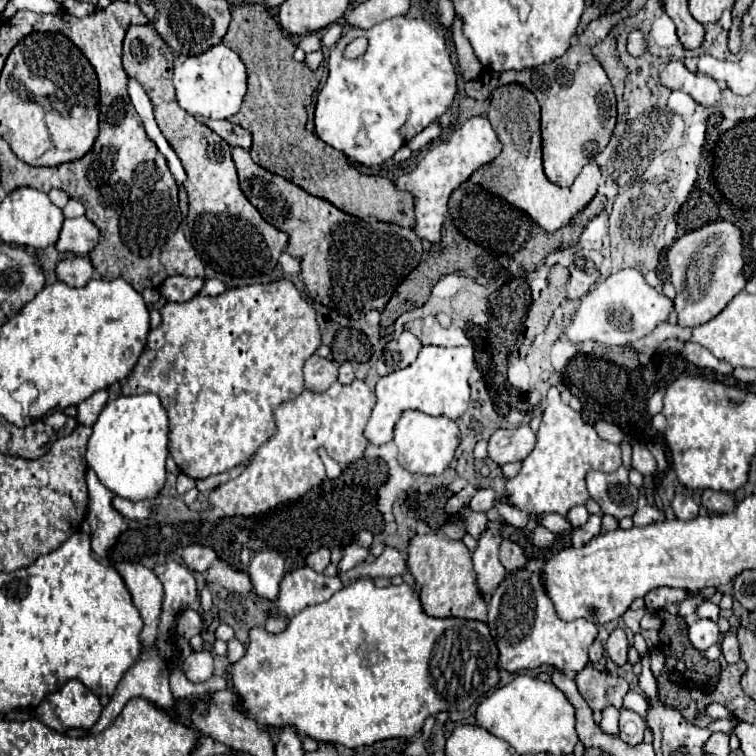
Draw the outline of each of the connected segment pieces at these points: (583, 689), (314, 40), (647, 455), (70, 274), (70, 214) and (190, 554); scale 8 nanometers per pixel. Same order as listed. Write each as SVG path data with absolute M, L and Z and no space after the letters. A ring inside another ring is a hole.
M585 666L585 670L575 674L575 682L591 710L603 710L607 706L615 706L617 710L621 710L621 700L629 692L629 682L625 678L597 672L591 666Z
M309 33L307 36L301 38L299 46L305 50L305 52L313 52L313 50L321 50L321 40L315 36L314 33Z
M633 442L633 464L635 470L639 470L643 476L647 474L655 474L657 464L655 458L651 456L651 452L647 450L647 446L643 442Z
M75 256L57 264L57 278L73 288L85 286L93 278L93 264L87 256Z
M69 200L69 204L63 208L63 214L65 218L79 218L79 216L85 216L85 208L77 200Z
M191 544L191 546L187 546L183 550L183 562L193 572L207 572L213 566L215 558L217 558L215 550L213 548L207 548L207 546Z

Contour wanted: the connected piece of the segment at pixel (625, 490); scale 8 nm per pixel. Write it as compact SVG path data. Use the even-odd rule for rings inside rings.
M619 466L615 472L587 472L585 476L589 496L601 506L603 514L611 514L617 520L633 516L637 510L639 490L629 482L627 468Z

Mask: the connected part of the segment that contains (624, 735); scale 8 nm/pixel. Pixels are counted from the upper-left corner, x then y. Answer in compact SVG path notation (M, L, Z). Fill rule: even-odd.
M627 708L621 710L621 718L619 718L619 736L621 740L625 740L627 744L639 744L643 742L643 734L645 734L645 720L635 714L629 712Z

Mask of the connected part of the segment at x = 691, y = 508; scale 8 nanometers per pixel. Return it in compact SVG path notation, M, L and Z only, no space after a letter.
M675 494L673 502L671 502L671 508L673 508L673 512L679 520L691 520L699 512L699 506L687 494Z

